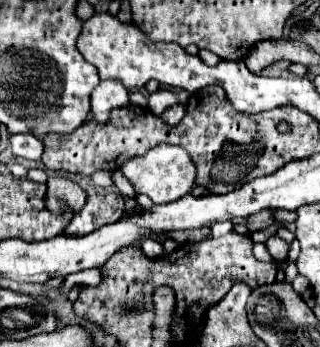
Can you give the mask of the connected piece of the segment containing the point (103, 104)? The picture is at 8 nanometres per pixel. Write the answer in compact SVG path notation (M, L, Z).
M100 82L90 96L90 114L96 122L108 122L114 108L130 104L128 90L120 82Z

